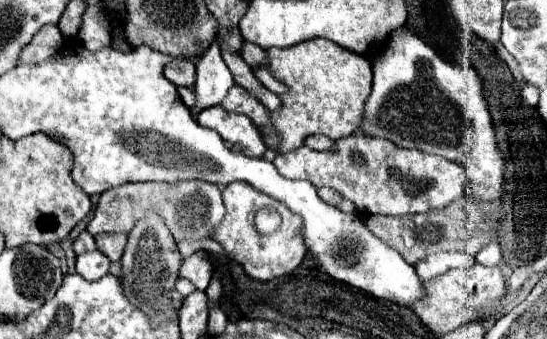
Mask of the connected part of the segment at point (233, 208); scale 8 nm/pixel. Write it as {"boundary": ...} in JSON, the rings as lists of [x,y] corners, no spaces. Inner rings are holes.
{"boundary":[[[230,183],[222,189],[222,199],[226,205],[226,215],[220,225],[214,227],[212,239],[222,245],[228,257],[232,257],[238,265],[244,267],[244,271],[260,281],[276,279],[282,275],[292,273],[304,259],[306,247],[300,237],[300,217],[292,215],[282,203],[276,203],[276,199],[256,191],[254,187],[248,187],[248,183]],[[260,211],[268,211],[276,217],[280,217],[278,227],[272,233],[260,233],[256,229],[256,215]]]}

